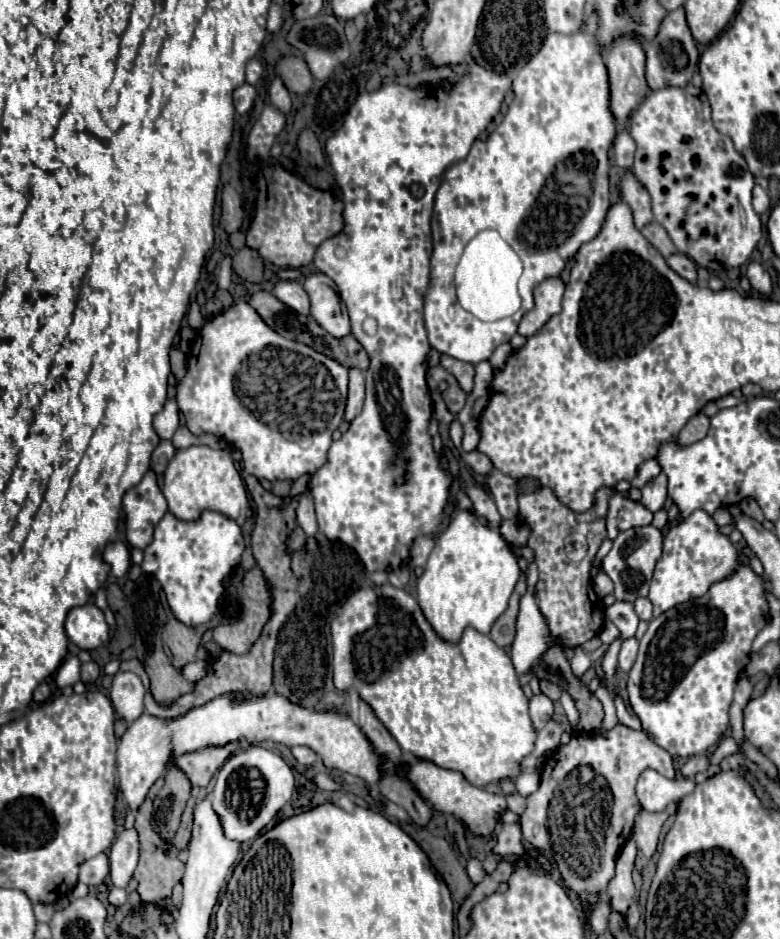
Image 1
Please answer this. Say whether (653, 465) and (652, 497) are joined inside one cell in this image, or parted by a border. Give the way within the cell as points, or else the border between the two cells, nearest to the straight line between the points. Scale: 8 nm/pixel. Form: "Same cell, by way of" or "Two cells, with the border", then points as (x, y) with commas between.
Two cells, with the border (642, 490), (644, 488), (644, 485), (646, 485), (648, 481), (651, 481), (652, 479), (654, 479), (654, 477), (657, 477), (661, 472)

